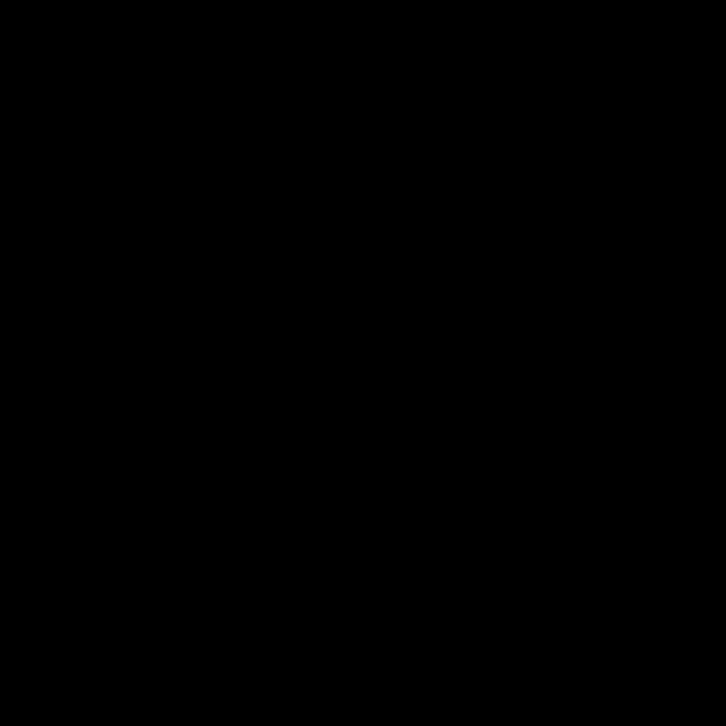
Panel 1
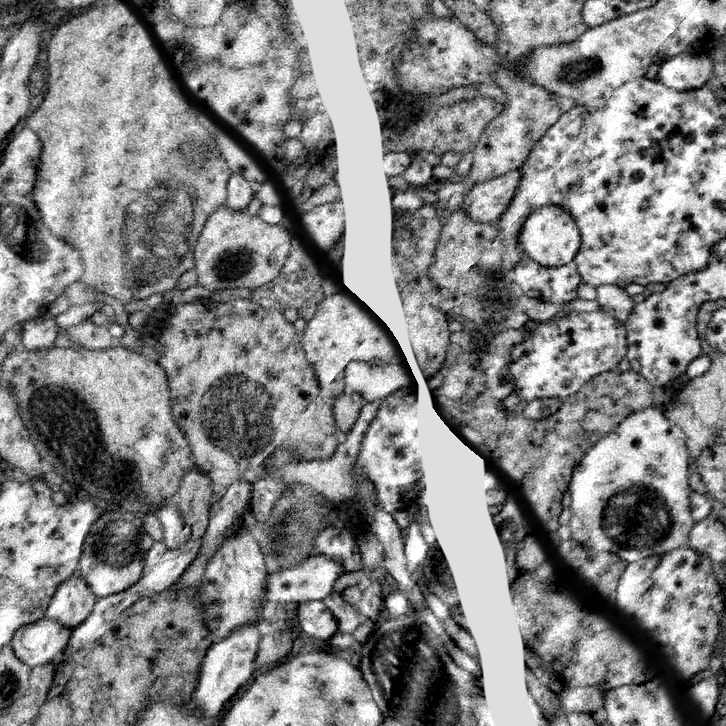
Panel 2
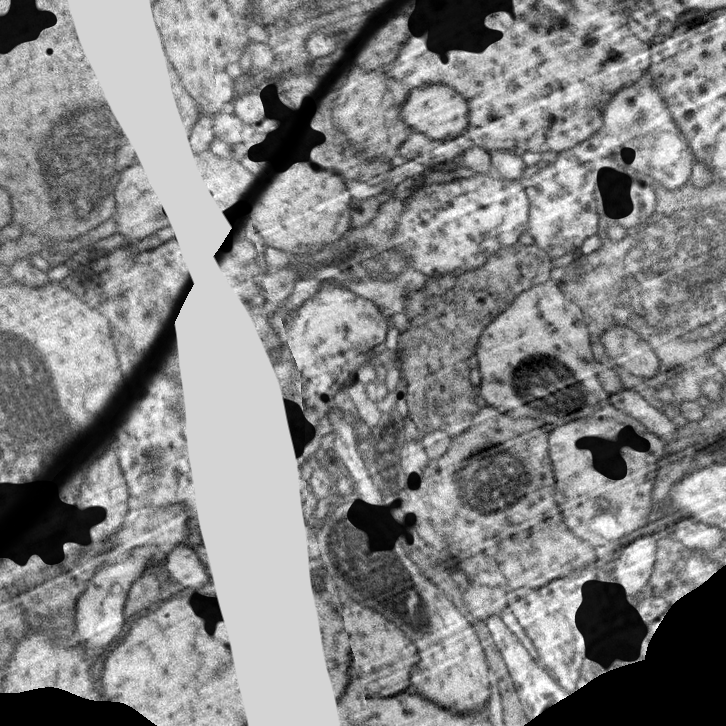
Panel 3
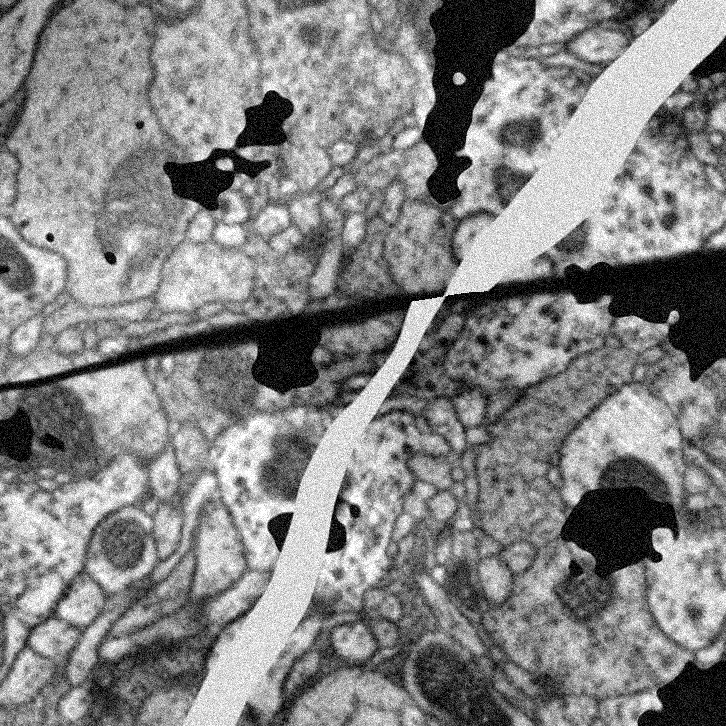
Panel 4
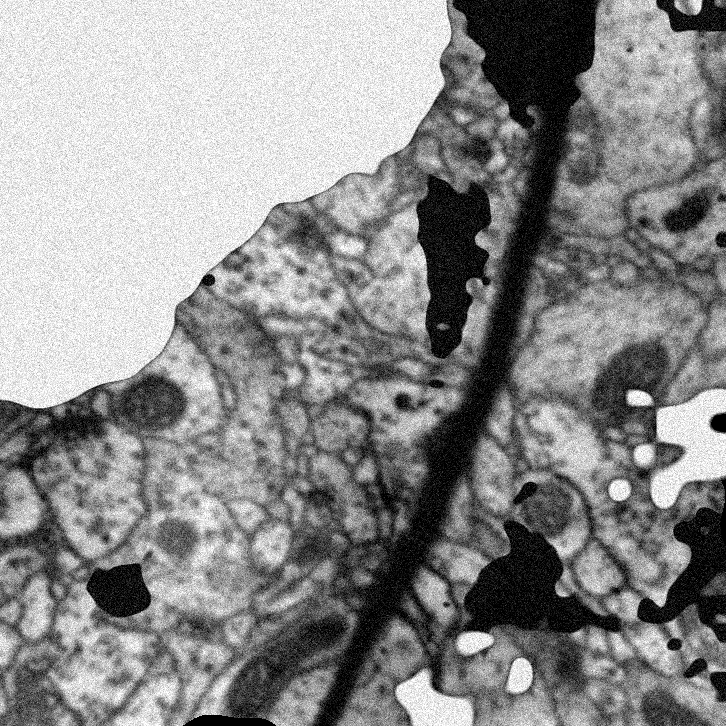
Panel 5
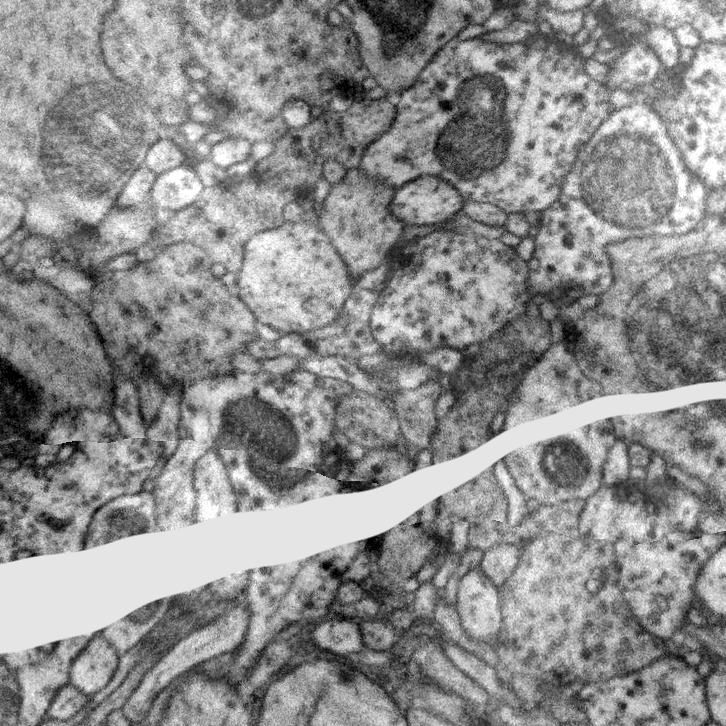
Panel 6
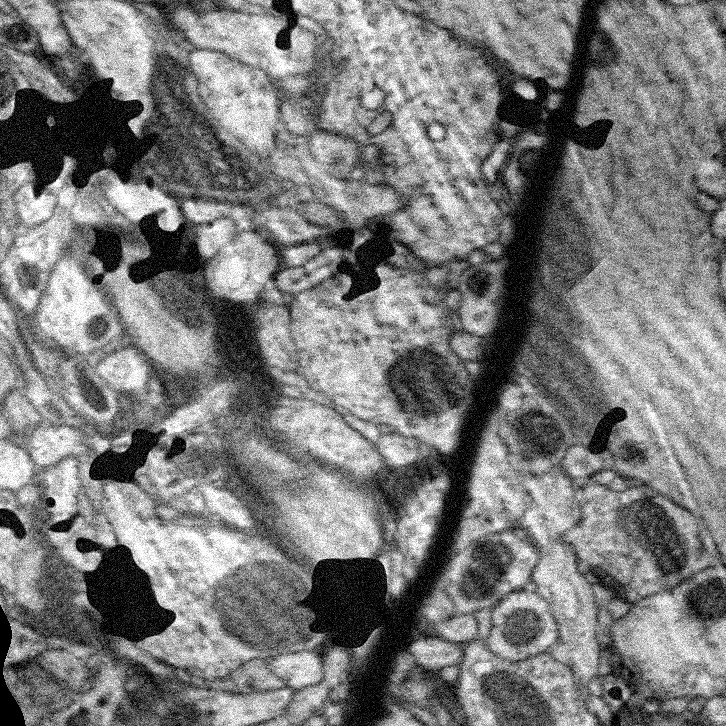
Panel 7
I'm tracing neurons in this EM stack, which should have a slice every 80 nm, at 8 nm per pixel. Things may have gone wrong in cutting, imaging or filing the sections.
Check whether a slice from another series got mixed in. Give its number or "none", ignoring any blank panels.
7

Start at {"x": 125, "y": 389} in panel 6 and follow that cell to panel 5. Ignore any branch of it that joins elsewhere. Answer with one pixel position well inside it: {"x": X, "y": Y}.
{"x": 496, "y": 419}

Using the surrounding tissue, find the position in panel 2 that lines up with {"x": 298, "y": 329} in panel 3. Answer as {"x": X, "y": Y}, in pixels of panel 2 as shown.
{"x": 359, "y": 449}

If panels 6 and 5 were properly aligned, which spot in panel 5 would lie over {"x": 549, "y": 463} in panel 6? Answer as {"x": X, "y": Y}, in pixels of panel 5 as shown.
{"x": 173, "y": 400}

